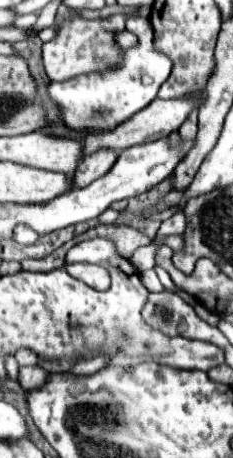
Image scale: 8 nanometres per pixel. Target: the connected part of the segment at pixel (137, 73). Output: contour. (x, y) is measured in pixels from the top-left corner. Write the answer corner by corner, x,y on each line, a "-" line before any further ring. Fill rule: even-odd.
129,17
127,29
131,33
135,33
139,37
139,41
137,41
137,45
121,51
121,59
119,59
119,65
115,69
91,71
91,73
85,73
85,75
71,77
67,81
51,81
49,83
49,87
47,87
49,97
59,107
61,123
67,129
71,129
71,131
113,131
115,127
119,127
121,123
131,119
135,113
145,109
157,97
157,91
159,91
161,83
165,83
165,79
171,73
173,61
155,47
155,43
153,43
153,27
149,27
149,19

